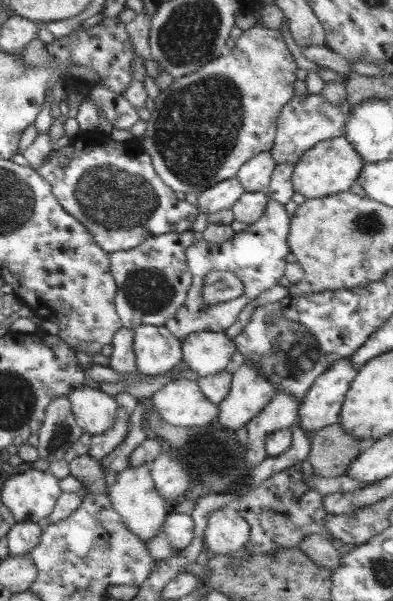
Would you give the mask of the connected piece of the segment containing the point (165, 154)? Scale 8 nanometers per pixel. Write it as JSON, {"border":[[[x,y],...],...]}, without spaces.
{"border":[[[254,23],[250,28],[242,30],[241,35],[234,39],[235,48],[229,51],[229,54],[217,57],[213,61],[209,61],[207,64],[200,66],[193,73],[186,74],[184,77],[174,77],[173,82],[165,89],[162,90],[154,100],[156,111],[151,112],[151,120],[147,123],[147,134],[143,138],[143,148],[147,154],[152,156],[153,166],[156,168],[157,174],[161,175],[168,185],[177,192],[183,192],[184,194],[198,195],[202,189],[208,189],[217,182],[221,182],[236,176],[240,171],[240,167],[248,162],[255,154],[269,151],[271,145],[273,145],[275,135],[275,121],[277,121],[277,114],[285,103],[292,101],[296,96],[293,92],[293,83],[295,82],[295,70],[297,66],[291,53],[281,37],[281,33],[278,30],[265,28],[257,23]]]}

